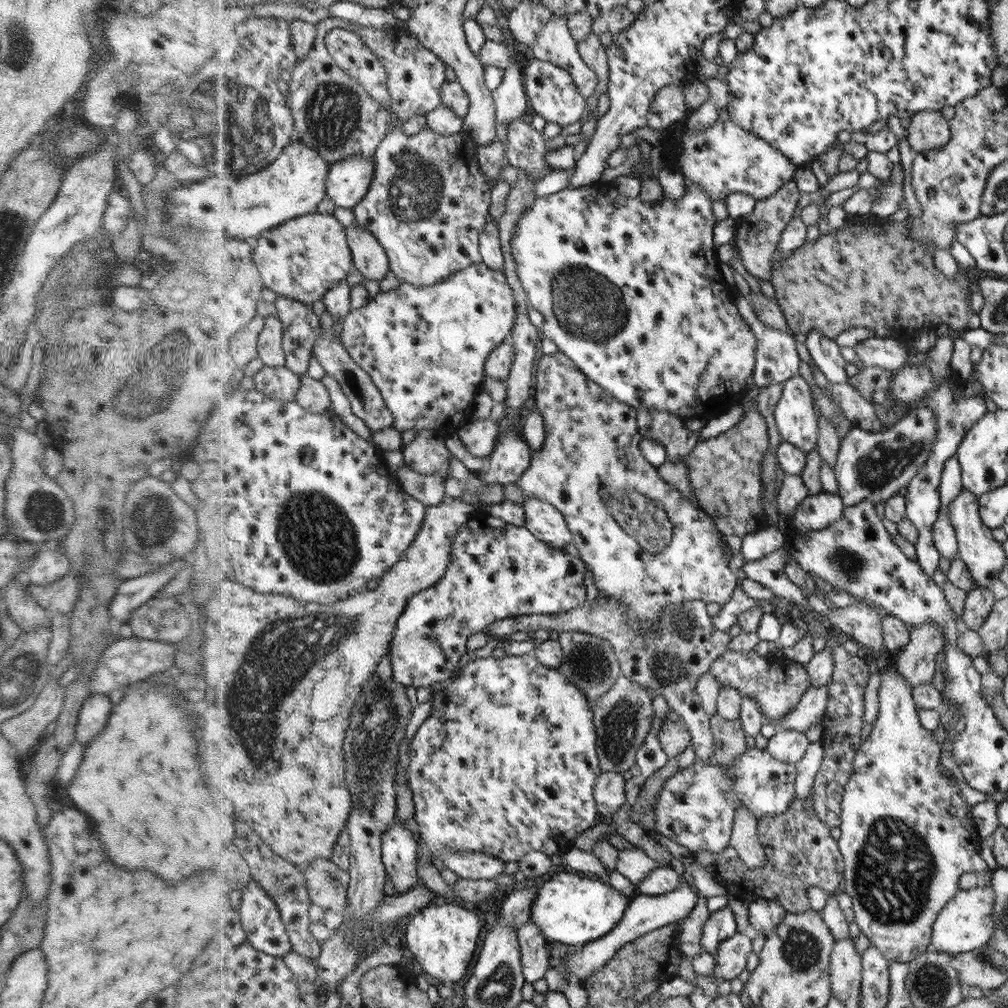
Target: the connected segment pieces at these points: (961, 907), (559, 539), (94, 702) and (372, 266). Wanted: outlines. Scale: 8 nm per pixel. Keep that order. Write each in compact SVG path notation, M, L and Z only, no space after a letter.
M980 883L976 888L960 889L955 898L940 911L932 928L931 942L933 950L940 953L951 953L954 956L971 952L975 948L986 946L995 933L997 902L994 890L988 883Z
M526 498L522 504L524 510L524 525L540 540L564 550L572 542L572 533L566 525L564 516L549 502Z
M90 693L79 712L75 740L85 747L96 739L104 731L112 709L108 696Z
M352 223L346 228L348 244L354 256L354 264L363 279L381 281L388 276L392 261L387 249L380 243L376 233L360 223Z

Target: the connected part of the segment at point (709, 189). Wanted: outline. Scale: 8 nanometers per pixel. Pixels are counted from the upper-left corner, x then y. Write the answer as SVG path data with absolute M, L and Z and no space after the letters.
M687 110L684 119L668 128L676 133L661 146L668 160L666 167L682 174L685 180L698 184L710 196L711 202L722 200L726 203L726 197L734 192L750 194L756 200L768 198L793 180L798 166L768 141L740 128L731 120L718 119L706 129L688 133L684 131L684 121L690 119L691 114Z

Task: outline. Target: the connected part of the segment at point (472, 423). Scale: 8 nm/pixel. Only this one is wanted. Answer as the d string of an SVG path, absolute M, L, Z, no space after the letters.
M493 417L477 418L464 422L457 430L464 447L474 457L488 457L495 448L498 422Z

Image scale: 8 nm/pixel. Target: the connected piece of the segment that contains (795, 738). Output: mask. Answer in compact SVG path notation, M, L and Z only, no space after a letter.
M782 729L778 730L775 736L768 739L765 749L776 760L797 763L804 756L810 744L805 734Z

